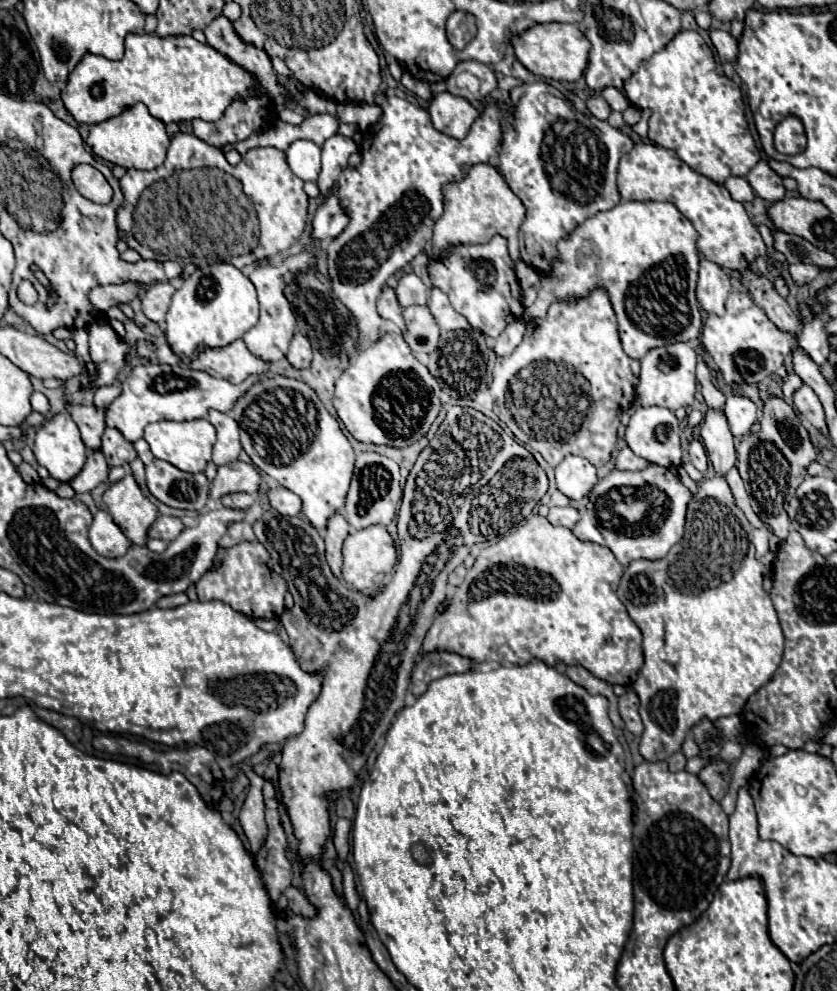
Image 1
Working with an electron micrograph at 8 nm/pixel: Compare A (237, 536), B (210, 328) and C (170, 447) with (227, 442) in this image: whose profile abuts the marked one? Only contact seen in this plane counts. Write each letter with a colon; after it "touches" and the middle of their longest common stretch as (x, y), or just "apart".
A: apart
B: apart
C: touches (215, 437)

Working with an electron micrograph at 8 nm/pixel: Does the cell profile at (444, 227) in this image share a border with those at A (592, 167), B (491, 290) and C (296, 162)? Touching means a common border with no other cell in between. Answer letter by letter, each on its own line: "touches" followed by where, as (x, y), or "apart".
A: touches (522, 204)
B: touches (480, 243)
C: apart

